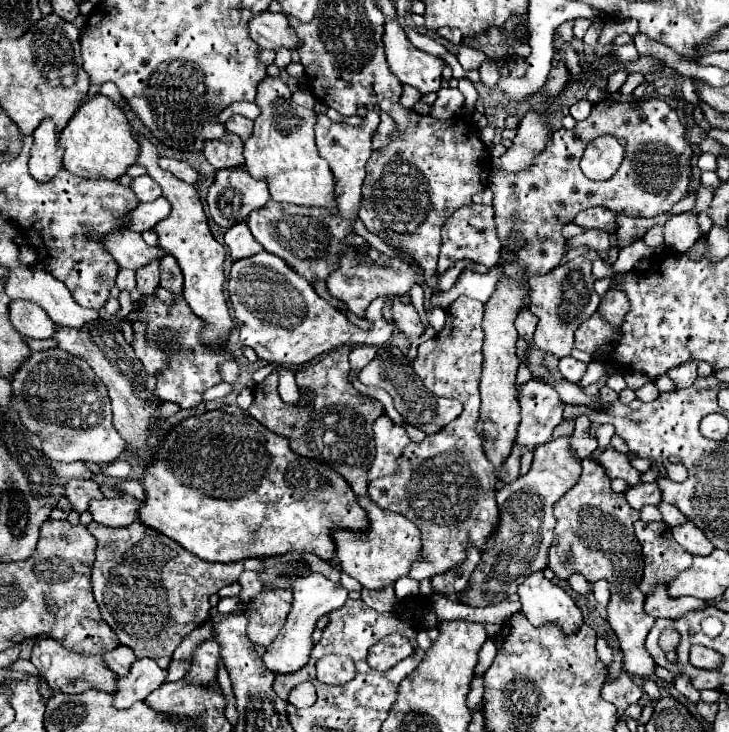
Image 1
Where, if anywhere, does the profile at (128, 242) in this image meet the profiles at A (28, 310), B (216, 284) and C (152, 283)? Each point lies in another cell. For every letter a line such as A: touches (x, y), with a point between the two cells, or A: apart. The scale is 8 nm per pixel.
A: apart
B: touches (162, 248)
C: touches (147, 264)

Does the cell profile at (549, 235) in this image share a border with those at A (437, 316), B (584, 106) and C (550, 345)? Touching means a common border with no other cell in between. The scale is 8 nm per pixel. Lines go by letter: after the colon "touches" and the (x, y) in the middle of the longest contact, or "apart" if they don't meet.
A: apart
B: touches (587, 116)
C: touches (545, 272)

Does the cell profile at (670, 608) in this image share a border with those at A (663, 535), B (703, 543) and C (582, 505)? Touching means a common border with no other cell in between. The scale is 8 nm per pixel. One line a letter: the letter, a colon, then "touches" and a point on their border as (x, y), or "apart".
A: touches (655, 587)
B: apart
C: touches (644, 609)

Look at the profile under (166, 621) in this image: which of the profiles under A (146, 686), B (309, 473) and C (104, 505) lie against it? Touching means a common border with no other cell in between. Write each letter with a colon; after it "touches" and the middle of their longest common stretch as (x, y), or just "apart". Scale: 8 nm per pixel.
A: touches (154, 660)
B: touches (185, 548)
C: touches (116, 527)

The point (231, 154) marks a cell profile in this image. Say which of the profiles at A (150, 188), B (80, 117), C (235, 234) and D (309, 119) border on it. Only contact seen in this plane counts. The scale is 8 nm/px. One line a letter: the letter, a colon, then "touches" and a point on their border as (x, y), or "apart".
A: apart
B: apart
C: apart
D: touches (243, 154)

